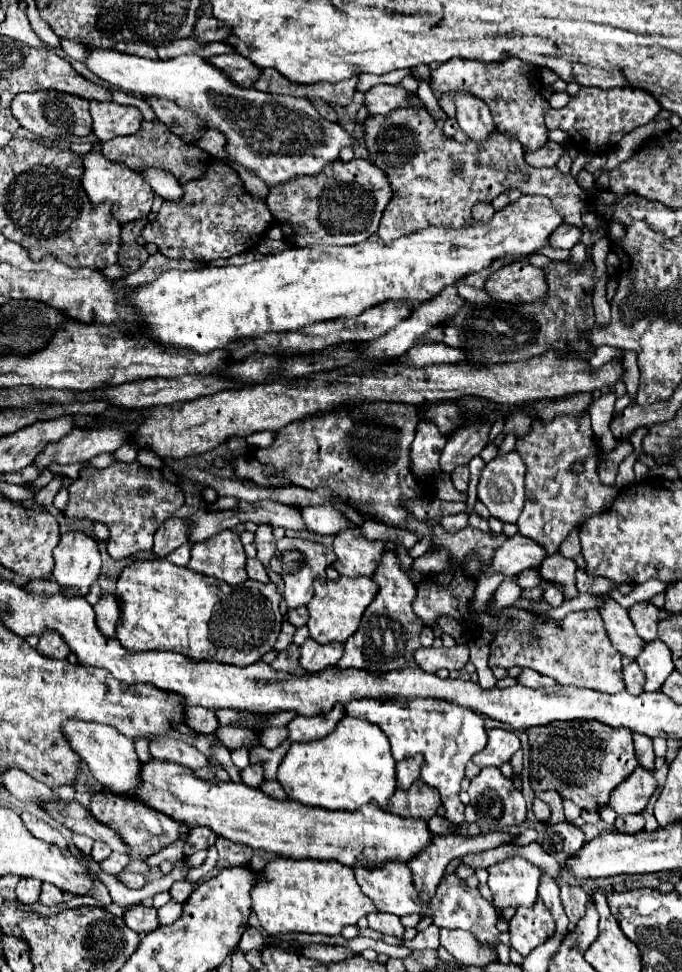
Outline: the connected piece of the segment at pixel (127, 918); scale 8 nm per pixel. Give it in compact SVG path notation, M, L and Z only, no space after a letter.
M134 904L128 906L128 910L124 912L124 922L128 924L128 928L146 934L152 932L154 928L158 928L158 918L156 918L156 908L146 908L142 904Z

